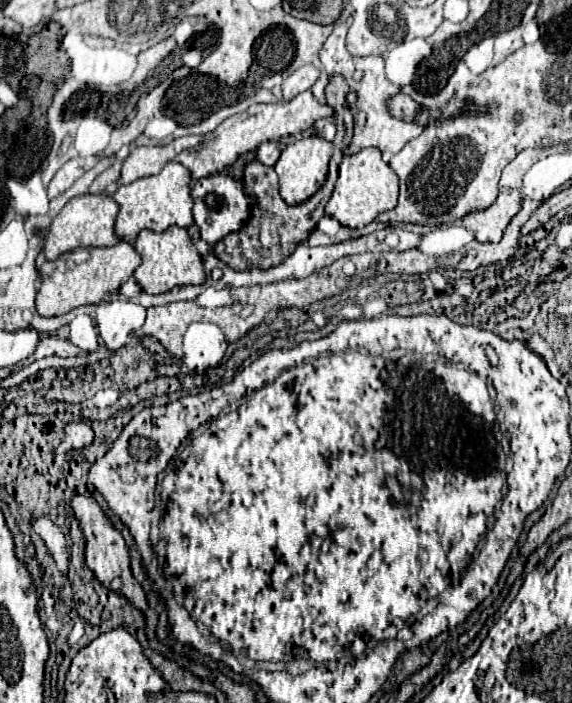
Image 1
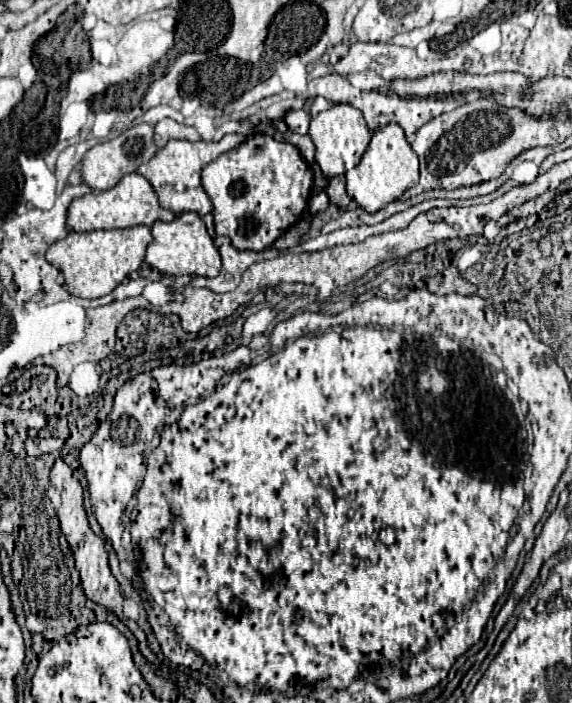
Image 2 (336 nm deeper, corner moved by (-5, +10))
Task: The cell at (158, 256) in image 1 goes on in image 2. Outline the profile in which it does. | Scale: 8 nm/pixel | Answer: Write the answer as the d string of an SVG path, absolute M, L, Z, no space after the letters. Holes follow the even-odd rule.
M180 213L172 223L156 221L152 225L152 243L146 251L146 263L156 267L164 275L204 275L216 277L222 269L220 253L214 247L212 237L206 231L206 225L198 213Z

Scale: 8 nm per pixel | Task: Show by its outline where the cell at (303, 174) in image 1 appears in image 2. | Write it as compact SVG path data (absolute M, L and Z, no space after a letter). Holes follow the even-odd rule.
M336 103L330 109L322 111L318 117L314 117L308 133L316 145L316 163L320 165L320 169L326 177L344 175L348 169L346 167L348 157L350 157L350 169L354 165L358 165L360 157L364 155L364 151L368 149L368 143L372 139L372 131L368 129L362 111L358 111L356 107L352 107L348 103Z

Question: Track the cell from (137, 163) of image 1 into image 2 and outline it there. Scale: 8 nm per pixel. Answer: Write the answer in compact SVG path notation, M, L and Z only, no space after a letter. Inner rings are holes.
M140 123L136 127L130 127L128 131L124 131L122 135L118 135L112 141L100 143L96 147L92 147L84 159L82 159L82 181L90 187L90 189L98 189L98 191L106 191L112 189L124 175L134 173L142 163L150 161L152 155L156 153L156 143L152 139L154 135L154 127L148 123Z

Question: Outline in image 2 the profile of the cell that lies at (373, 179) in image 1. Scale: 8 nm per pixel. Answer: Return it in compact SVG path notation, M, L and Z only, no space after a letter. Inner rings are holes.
M390 123L384 129L378 129L370 141L368 151L362 155L360 163L346 171L346 189L348 195L368 213L376 213L378 209L386 207L388 203L396 201L406 189L414 187L420 179L418 169L418 155L412 151L410 143L404 137L400 125Z

